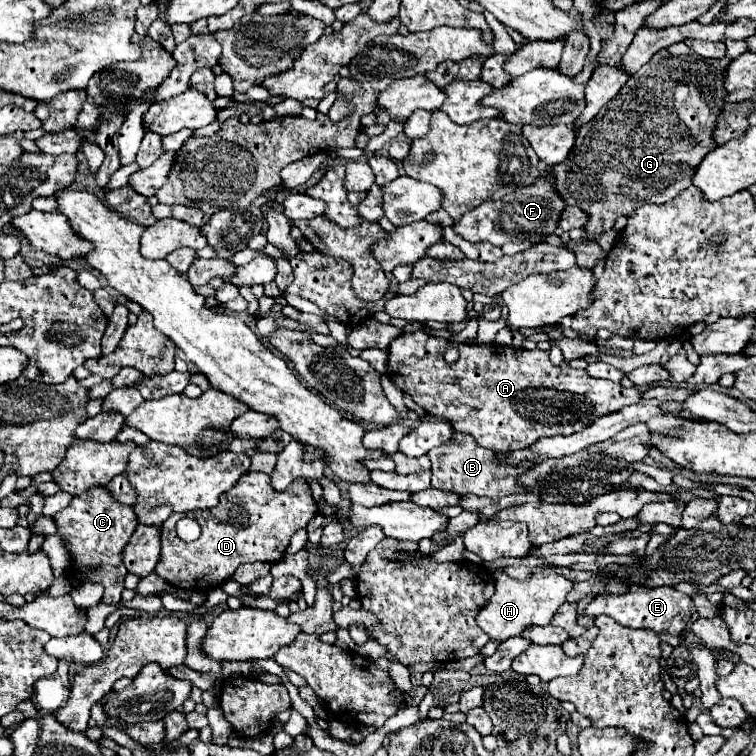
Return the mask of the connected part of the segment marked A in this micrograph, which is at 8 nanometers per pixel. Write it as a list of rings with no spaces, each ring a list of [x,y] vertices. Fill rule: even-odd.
[[[424,331],[402,333],[388,347],[388,371],[386,375],[408,393],[428,415],[454,421],[454,429],[460,433],[470,433],[478,445],[492,449],[494,453],[512,453],[520,449],[528,449],[542,437],[552,435],[572,435],[576,431],[586,429],[598,417],[614,413],[622,407],[636,405],[642,401],[642,393],[638,387],[622,387],[620,383],[594,379],[586,369],[574,369],[568,363],[554,365],[550,361],[548,351],[526,351],[514,347],[502,347],[498,343],[492,345],[466,345],[452,343],[442,337],[426,335]],[[448,347],[456,347],[460,357],[456,363],[448,363],[444,359],[444,351]]]

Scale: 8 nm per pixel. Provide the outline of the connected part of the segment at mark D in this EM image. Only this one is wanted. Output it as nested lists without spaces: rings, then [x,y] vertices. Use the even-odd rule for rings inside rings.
[[[250,471],[250,473],[246,473],[246,477],[242,477],[242,481],[238,481],[238,485],[234,485],[234,489],[230,489],[230,493],[222,493],[222,501],[214,509],[174,513],[172,517],[168,517],[164,521],[164,525],[162,525],[164,527],[162,555],[160,555],[160,561],[158,561],[154,571],[174,587],[180,587],[180,589],[186,589],[186,591],[198,591],[198,593],[208,591],[210,587],[222,585],[234,573],[234,569],[242,563],[254,563],[254,561],[274,563],[274,561],[280,561],[286,553],[290,537],[300,527],[306,527],[308,521],[316,515],[318,515],[318,503],[312,497],[312,491],[310,491],[310,485],[308,485],[306,479],[294,479],[284,491],[276,491],[270,485],[270,475],[268,473]],[[182,517],[190,517],[190,519],[198,521],[198,525],[202,527],[200,539],[196,539],[192,543],[186,543],[176,535],[176,521],[182,519]]]

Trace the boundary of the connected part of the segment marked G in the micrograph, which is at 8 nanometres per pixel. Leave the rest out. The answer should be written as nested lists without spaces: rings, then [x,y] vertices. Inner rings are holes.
[[[676,43],[676,45],[672,45],[672,47],[666,47],[666,49],[658,51],[640,71],[636,71],[636,73],[630,77],[630,81],[620,89],[618,97],[614,97],[612,101],[608,101],[606,107],[598,113],[598,117],[594,117],[592,121],[584,123],[584,125],[578,129],[578,133],[576,133],[576,143],[574,143],[574,149],[570,151],[570,157],[568,157],[564,163],[554,165],[554,169],[550,169],[550,171],[554,173],[558,191],[562,193],[562,197],[566,197],[566,203],[584,209],[584,211],[588,213],[588,217],[590,217],[590,221],[586,223],[588,235],[586,235],[584,239],[580,239],[580,241],[570,241],[570,243],[568,243],[568,249],[578,257],[578,263],[576,263],[576,265],[578,265],[580,269],[594,269],[594,267],[598,265],[598,261],[604,257],[602,248],[597,245],[596,242],[591,241],[593,241],[592,239],[596,237],[596,235],[600,235],[600,233],[612,229],[612,227],[614,227],[614,221],[616,221],[618,217],[622,217],[622,215],[624,215],[624,217],[634,215],[634,211],[636,211],[638,207],[642,207],[644,203],[666,203],[666,201],[674,199],[680,191],[684,191],[684,189],[688,189],[688,187],[692,185],[694,171],[698,169],[698,165],[702,163],[702,159],[706,157],[706,153],[718,147],[716,141],[714,141],[714,131],[716,131],[716,121],[718,121],[720,113],[722,113],[724,107],[726,107],[728,91],[724,89],[724,75],[726,75],[724,69],[730,65],[730,61],[732,61],[732,59],[728,59],[728,57],[724,57],[724,59],[704,59],[704,57],[698,57],[698,53],[694,53],[686,43]]]

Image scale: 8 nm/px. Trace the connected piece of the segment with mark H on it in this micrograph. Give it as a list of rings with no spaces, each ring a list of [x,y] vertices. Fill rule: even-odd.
[[[552,563],[538,565],[536,573],[532,573],[532,577],[524,581],[516,581],[504,571],[494,571],[494,581],[496,593],[478,613],[478,625],[496,641],[506,641],[508,637],[520,635],[528,625],[550,625],[554,613],[566,601],[566,595],[574,585],[574,581],[564,577],[558,571],[558,565]]]

